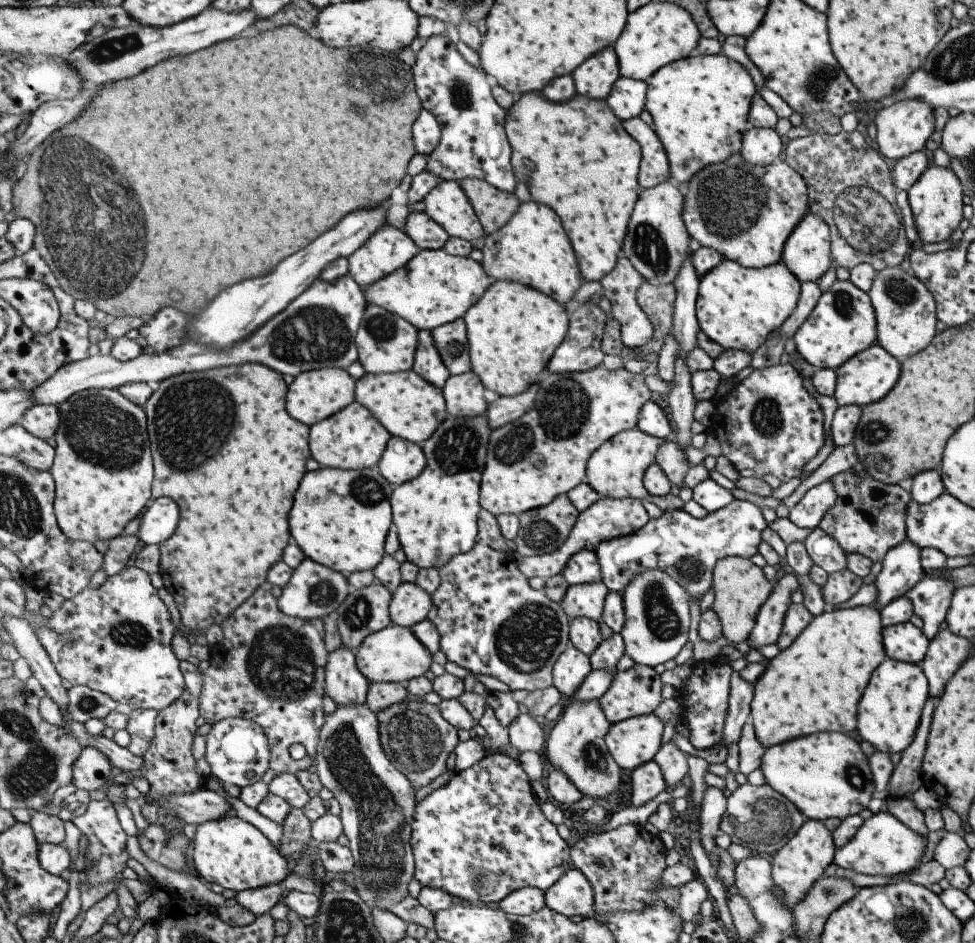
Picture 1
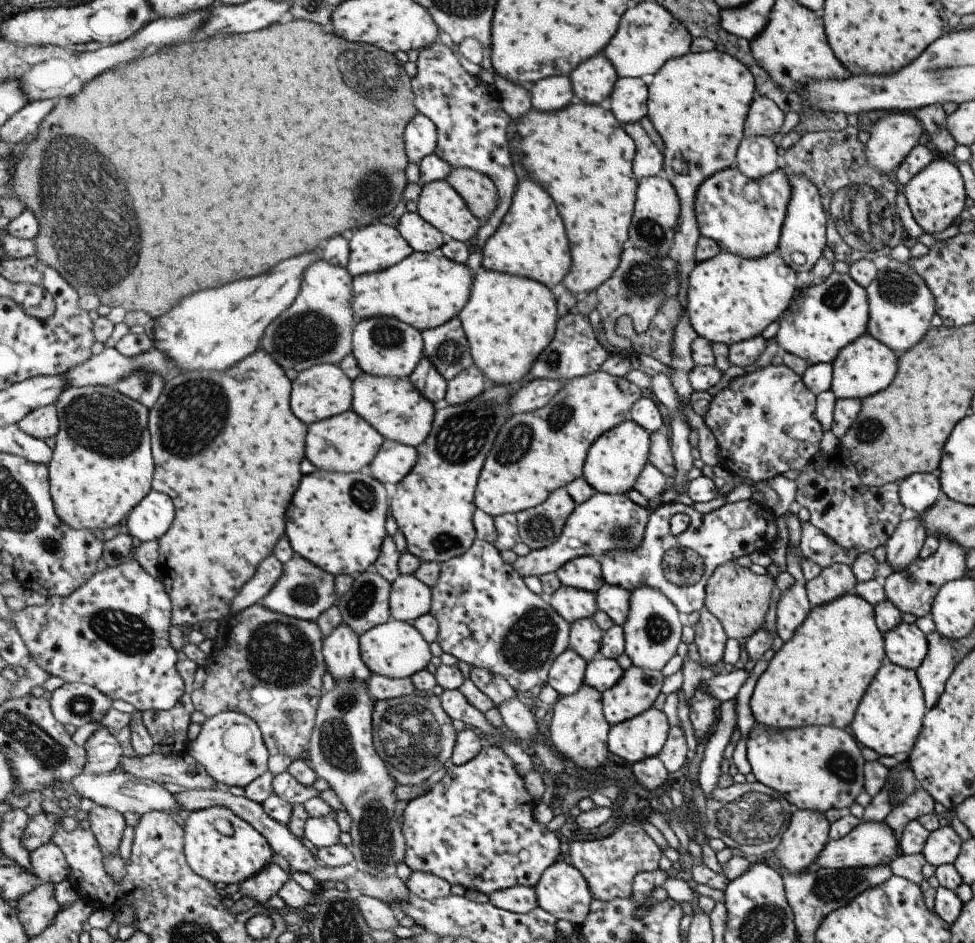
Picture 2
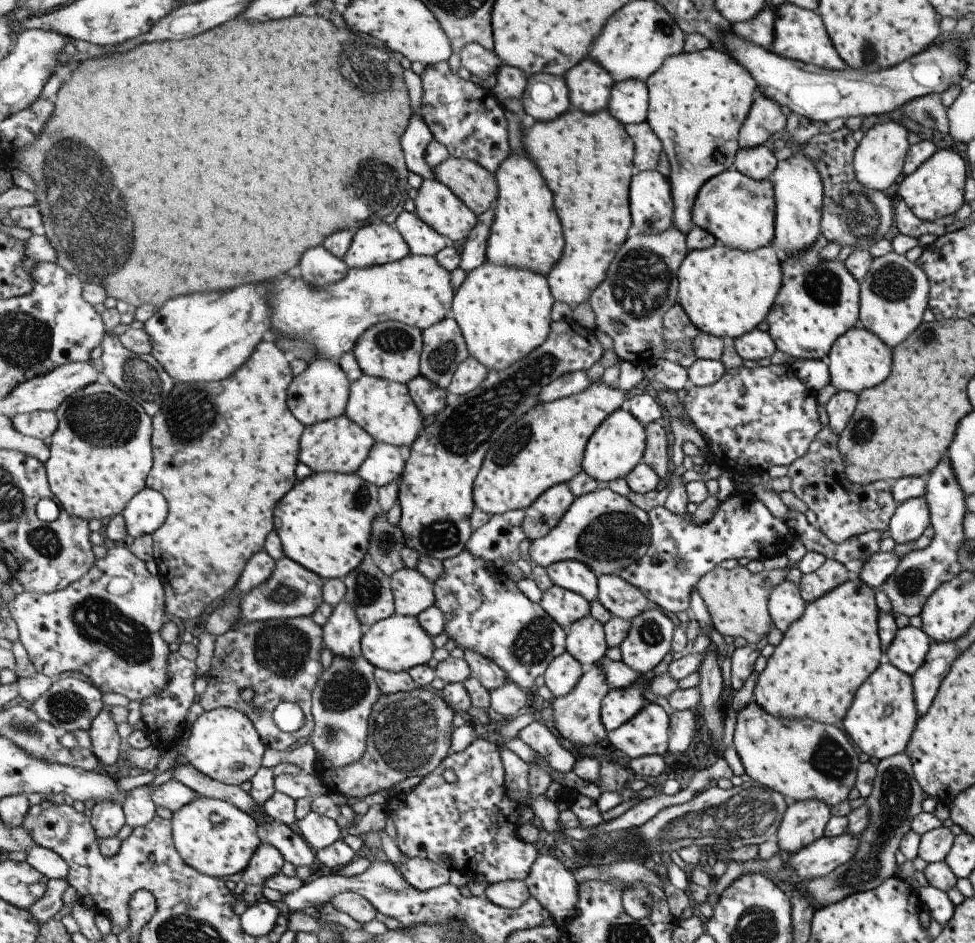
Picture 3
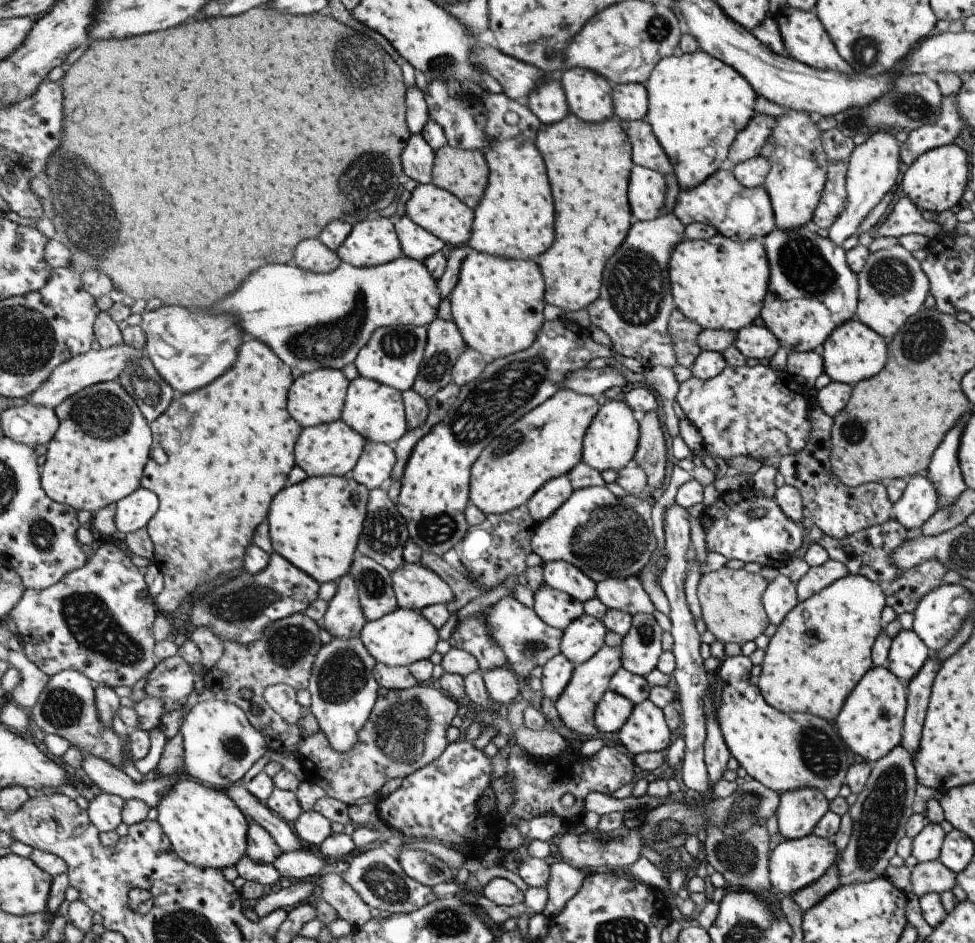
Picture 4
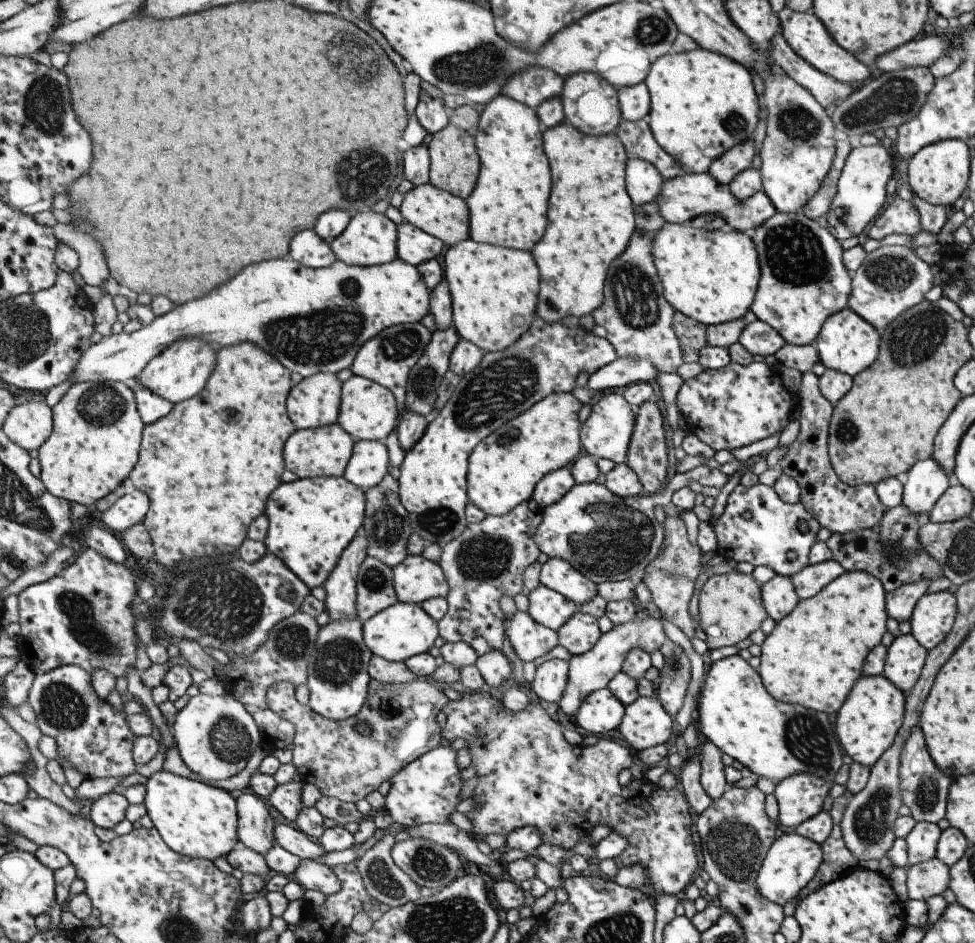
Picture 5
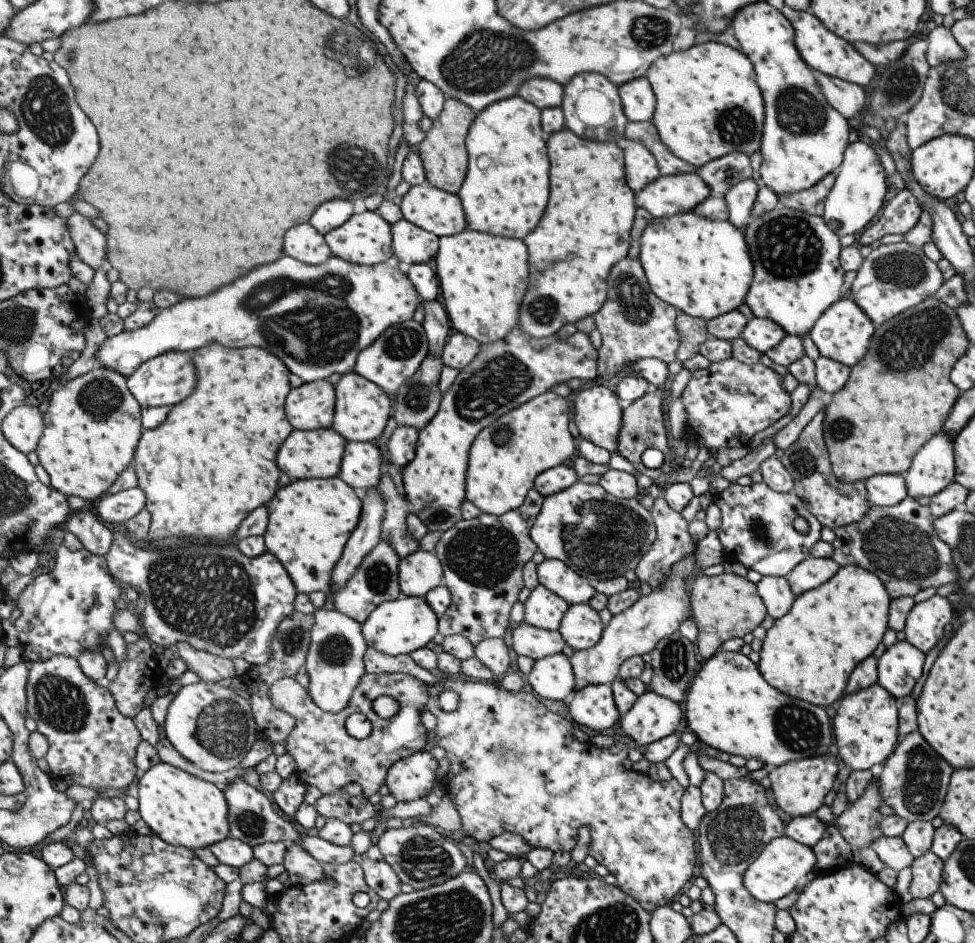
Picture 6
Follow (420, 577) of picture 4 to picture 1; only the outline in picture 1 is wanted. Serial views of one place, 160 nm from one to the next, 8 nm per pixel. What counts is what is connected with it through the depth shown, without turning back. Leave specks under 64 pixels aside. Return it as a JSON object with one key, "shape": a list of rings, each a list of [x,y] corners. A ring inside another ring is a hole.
{"shape":[[[402,582],[392,595],[390,615],[395,625],[412,628],[427,619],[433,608],[432,595],[416,582]]]}

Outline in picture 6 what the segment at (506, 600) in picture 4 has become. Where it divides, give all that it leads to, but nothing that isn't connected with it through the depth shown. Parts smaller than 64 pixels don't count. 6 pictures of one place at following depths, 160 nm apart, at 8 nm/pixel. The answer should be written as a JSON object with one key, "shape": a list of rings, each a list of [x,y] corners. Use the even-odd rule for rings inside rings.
{"shape":[[[525,622],[513,626],[508,640],[517,655],[528,656],[535,662],[563,652],[567,643],[560,630],[550,631]]]}

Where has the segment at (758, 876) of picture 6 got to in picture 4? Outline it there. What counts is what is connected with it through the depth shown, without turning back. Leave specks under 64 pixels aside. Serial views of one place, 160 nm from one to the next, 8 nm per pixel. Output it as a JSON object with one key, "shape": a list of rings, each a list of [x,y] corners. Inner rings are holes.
{"shape":[[[809,834],[794,840],[785,840],[770,851],[767,860],[767,876],[771,888],[784,896],[791,896],[823,876],[823,872],[835,862],[837,850],[833,838],[825,839]]]}

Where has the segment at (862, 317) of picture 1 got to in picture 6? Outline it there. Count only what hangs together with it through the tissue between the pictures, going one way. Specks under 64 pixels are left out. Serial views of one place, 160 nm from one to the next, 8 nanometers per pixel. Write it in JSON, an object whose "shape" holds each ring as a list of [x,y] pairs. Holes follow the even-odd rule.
{"shape":[[[780,205],[757,218],[751,218],[744,229],[749,246],[753,246],[753,262],[757,262],[757,278],[752,278],[753,290],[748,290],[749,298],[745,298],[747,308],[754,317],[774,322],[786,335],[806,338],[821,313],[841,299],[844,292],[845,271],[838,259],[842,249],[839,247],[839,237],[823,222],[822,217]]]}

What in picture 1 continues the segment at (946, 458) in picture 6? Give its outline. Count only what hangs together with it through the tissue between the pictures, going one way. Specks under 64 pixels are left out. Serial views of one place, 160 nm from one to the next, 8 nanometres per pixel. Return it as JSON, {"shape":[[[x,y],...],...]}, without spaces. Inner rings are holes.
{"shape":[[[907,540],[885,553],[881,569],[872,583],[876,590],[875,609],[881,610],[889,601],[902,597],[925,576],[919,555],[920,550]]]}

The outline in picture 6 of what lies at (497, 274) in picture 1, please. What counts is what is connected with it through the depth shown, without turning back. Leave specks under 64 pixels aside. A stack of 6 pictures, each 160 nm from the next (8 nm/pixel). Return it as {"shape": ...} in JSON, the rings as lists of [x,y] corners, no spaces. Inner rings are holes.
{"shape":[[[518,94],[494,102],[481,112],[468,132],[470,154],[468,178],[460,190],[469,228],[498,237],[521,239],[528,237],[540,224],[552,192],[552,163],[548,137],[542,125],[542,110]]]}

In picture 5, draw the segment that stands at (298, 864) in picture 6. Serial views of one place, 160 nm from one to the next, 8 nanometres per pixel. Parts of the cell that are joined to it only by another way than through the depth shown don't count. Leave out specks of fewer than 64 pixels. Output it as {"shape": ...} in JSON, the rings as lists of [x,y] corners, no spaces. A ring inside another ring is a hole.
{"shape":[[[302,859],[294,879],[304,890],[321,891],[327,896],[343,888],[341,879],[330,866],[313,859]]]}

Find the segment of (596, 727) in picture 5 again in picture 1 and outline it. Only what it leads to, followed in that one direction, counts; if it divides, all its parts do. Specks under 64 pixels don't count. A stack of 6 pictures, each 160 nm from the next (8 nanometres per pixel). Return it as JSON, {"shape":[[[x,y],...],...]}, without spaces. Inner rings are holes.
{"shape":[[[634,664],[626,671],[616,672],[609,690],[599,700],[609,722],[615,724],[633,717],[650,715],[659,708],[664,701],[662,697],[664,684],[661,682],[659,671],[660,669],[654,669],[647,665]]]}

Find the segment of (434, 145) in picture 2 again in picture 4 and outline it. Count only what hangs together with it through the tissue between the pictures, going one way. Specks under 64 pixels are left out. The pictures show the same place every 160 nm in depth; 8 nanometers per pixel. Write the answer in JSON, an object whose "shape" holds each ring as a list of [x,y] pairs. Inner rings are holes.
{"shape":[[[422,134],[413,135],[402,154],[407,178],[418,184],[433,183],[436,153]]]}

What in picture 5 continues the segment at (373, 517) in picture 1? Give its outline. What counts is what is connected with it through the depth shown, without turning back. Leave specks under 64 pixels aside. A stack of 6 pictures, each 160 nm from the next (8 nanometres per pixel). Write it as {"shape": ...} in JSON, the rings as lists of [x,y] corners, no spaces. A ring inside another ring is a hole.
{"shape":[[[315,477],[283,482],[279,489],[268,500],[266,515],[270,527],[264,543],[269,554],[284,559],[285,564],[298,574],[311,588],[324,586],[333,570],[340,562],[345,549],[352,540],[362,532],[366,517],[367,494],[360,486],[343,477]]]}

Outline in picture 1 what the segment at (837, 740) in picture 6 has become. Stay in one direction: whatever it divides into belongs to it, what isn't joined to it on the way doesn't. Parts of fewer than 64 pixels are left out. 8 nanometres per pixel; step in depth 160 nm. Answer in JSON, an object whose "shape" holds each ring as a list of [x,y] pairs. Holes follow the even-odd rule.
{"shape":[[[891,657],[878,664],[863,689],[856,710],[856,730],[876,751],[901,752],[912,741],[922,708],[928,700],[928,684],[917,663],[896,661]]]}

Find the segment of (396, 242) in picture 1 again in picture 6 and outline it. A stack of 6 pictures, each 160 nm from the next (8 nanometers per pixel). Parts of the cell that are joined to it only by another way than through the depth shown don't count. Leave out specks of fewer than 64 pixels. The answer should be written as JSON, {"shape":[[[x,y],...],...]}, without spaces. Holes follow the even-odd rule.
{"shape":[[[363,211],[360,214],[354,214],[343,226],[333,229],[330,233],[325,235],[329,246],[332,248],[332,254],[335,257],[341,257],[346,261],[352,262],[356,265],[380,265],[394,260],[395,250],[392,247],[394,243],[394,234],[392,231],[392,224],[387,222],[381,214],[375,211]]]}

